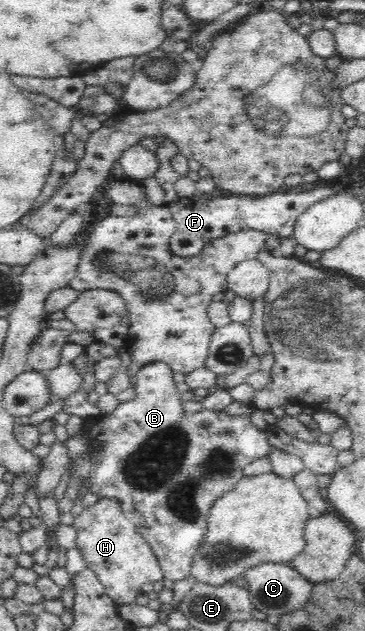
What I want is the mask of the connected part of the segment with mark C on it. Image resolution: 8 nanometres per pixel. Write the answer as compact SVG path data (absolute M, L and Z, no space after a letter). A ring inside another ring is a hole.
M263 563L247 569L244 579L248 583L248 590L254 609L263 611L267 615L285 615L301 609L311 597L313 583L290 564Z

